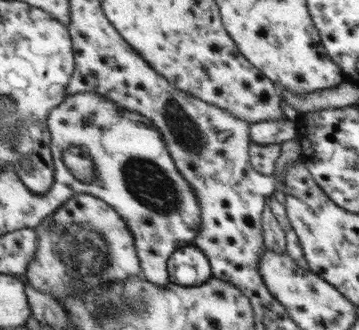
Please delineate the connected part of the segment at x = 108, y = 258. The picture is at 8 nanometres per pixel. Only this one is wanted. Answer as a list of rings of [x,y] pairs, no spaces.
[[[74,193],[69,202],[35,229],[41,242],[27,279],[30,285],[59,301],[73,293],[74,273],[91,286],[138,277],[140,265],[134,235],[126,221],[98,196]]]

